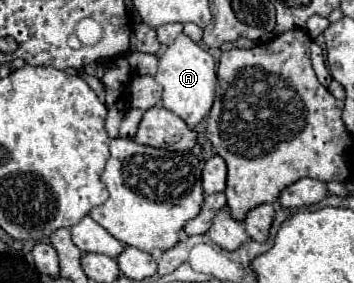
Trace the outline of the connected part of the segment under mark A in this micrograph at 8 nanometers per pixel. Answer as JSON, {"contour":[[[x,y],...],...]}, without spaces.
{"contour":[[[179,34],[177,40],[167,46],[165,54],[159,60],[159,70],[155,74],[155,80],[163,86],[163,106],[175,112],[179,118],[183,118],[191,128],[197,126],[209,114],[217,84],[215,60],[189,36]]]}

